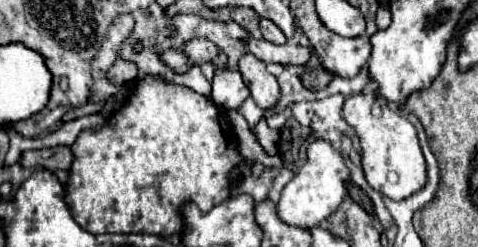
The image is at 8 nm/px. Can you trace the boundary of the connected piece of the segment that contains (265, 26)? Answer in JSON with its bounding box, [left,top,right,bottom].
[261,17,287,45]

